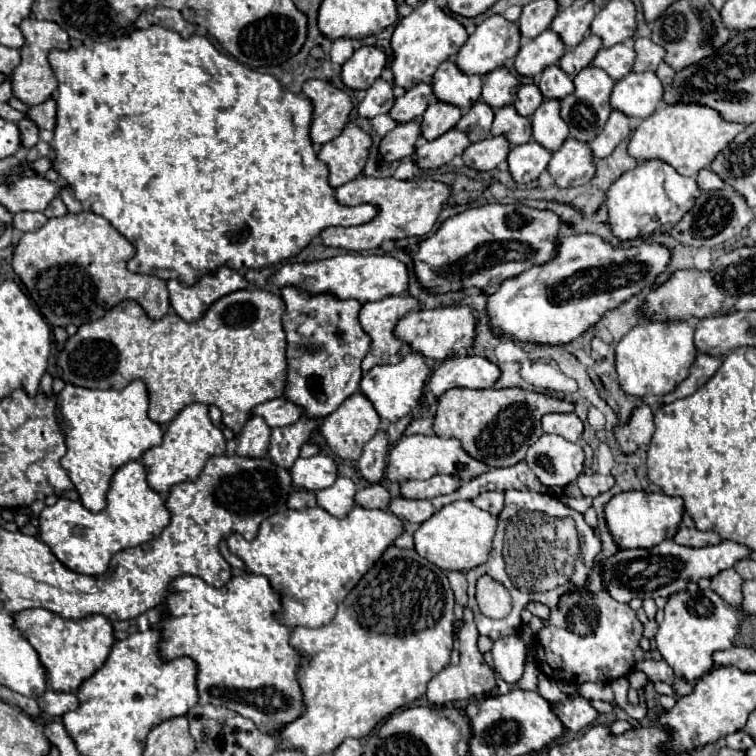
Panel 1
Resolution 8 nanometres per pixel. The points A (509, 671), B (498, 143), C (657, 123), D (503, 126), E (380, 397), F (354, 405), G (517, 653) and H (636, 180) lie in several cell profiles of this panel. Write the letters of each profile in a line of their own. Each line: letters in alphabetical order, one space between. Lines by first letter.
A G
B
C
D
E
F
H

